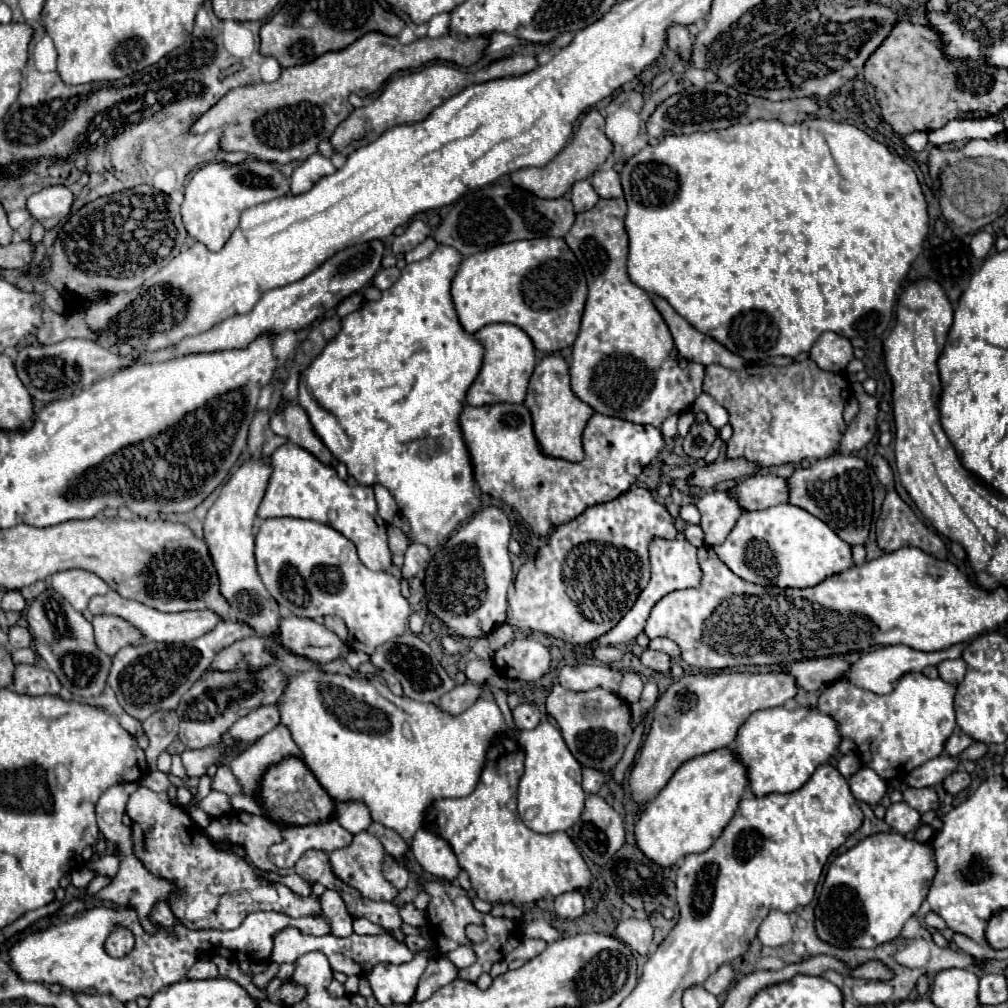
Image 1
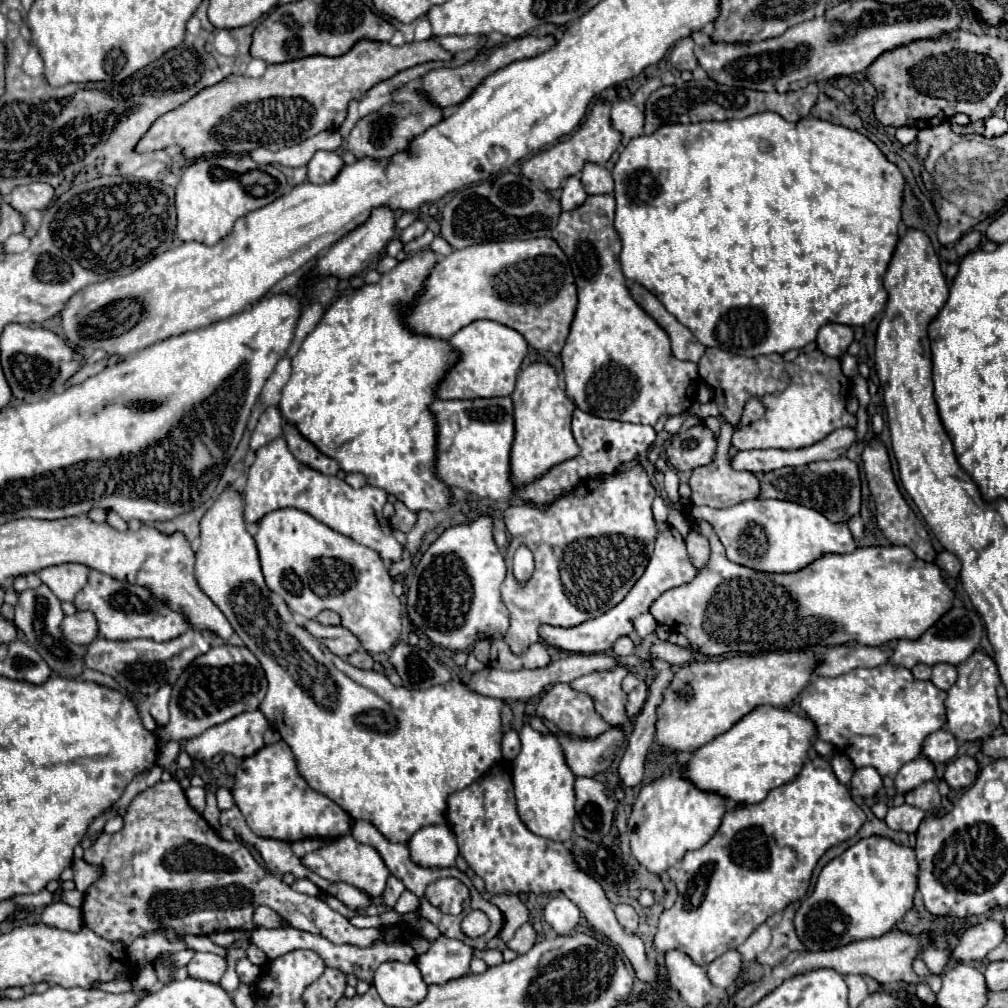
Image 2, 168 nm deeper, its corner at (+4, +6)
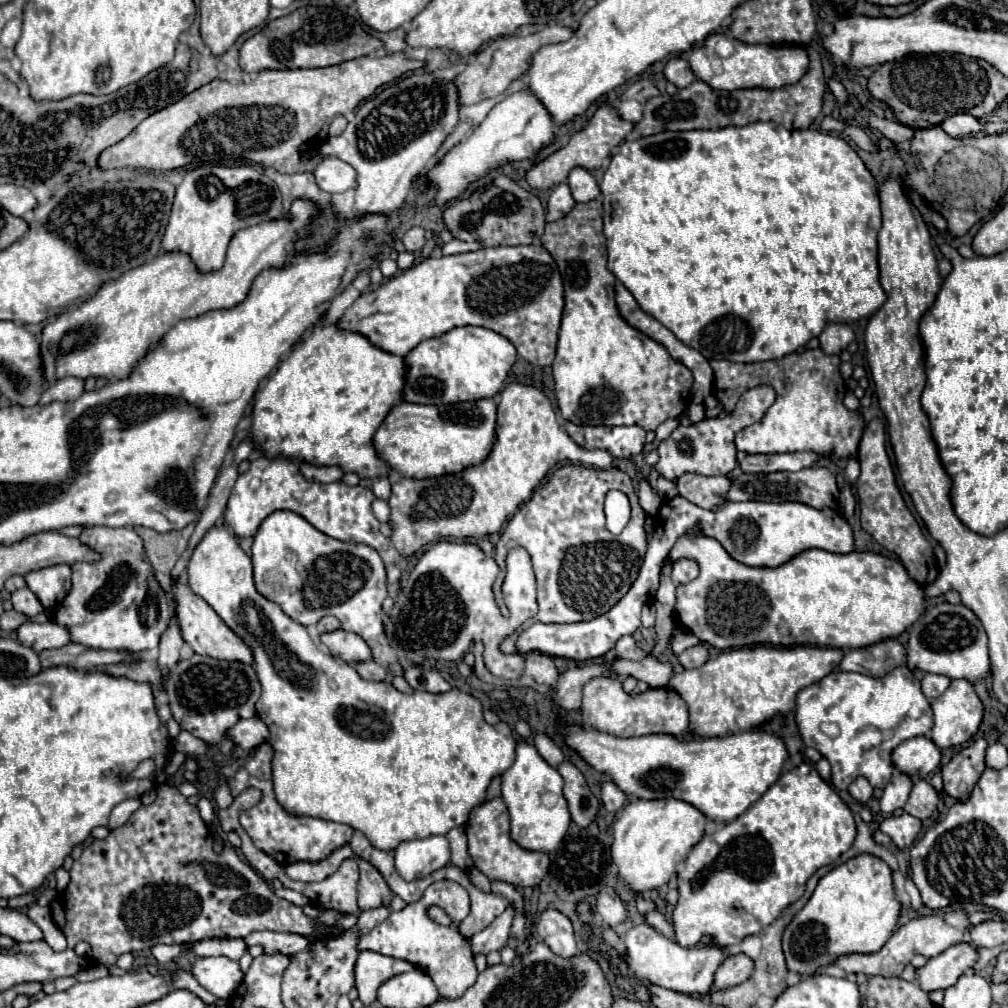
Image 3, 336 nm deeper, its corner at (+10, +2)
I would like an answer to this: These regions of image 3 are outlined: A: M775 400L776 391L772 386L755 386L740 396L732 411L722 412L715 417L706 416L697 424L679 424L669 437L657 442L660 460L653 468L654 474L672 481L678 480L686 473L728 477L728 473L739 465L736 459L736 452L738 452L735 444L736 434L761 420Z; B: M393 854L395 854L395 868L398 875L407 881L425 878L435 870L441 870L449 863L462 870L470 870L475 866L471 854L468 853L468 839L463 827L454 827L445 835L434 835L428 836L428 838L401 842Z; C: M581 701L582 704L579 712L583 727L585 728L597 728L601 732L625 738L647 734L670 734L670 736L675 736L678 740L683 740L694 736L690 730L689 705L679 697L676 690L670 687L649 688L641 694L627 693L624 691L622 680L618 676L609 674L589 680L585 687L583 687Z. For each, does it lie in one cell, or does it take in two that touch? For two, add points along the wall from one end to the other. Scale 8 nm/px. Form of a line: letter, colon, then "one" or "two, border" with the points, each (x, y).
A: one
B: two, border (445, 834), (450, 849), (451, 862)
C: one

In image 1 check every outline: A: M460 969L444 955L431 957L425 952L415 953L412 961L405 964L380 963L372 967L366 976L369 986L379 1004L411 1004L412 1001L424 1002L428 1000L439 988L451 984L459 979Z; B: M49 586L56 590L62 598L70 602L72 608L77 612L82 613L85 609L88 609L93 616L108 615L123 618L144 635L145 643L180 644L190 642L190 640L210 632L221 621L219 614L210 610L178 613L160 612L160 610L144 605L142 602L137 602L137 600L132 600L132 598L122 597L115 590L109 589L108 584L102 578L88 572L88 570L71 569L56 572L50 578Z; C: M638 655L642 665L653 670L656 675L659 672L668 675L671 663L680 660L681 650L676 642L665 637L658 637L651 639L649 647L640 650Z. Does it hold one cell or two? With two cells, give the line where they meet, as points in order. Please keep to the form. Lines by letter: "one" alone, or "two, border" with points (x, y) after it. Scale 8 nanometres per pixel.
A: two, border (431, 957), (418, 979), (414, 995), (415, 1000)
B: two, border (108, 588), (105, 593), (95, 595), (87, 603), (87, 608)
C: two, border (649, 647), (663, 651), (675, 660)

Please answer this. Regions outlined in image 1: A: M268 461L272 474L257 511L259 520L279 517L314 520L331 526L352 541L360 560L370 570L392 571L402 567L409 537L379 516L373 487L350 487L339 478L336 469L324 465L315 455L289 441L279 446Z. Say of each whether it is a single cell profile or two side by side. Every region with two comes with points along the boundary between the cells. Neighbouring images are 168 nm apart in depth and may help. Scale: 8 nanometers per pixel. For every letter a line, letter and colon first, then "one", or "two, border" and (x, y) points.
A: two, border (388, 524), (386, 527), (387, 543), (394, 567)

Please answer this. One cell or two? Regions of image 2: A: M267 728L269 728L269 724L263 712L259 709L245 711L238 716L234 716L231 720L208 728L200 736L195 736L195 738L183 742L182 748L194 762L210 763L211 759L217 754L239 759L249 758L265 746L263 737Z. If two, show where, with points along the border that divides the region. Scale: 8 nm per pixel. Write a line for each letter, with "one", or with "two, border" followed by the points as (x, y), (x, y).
A: one

